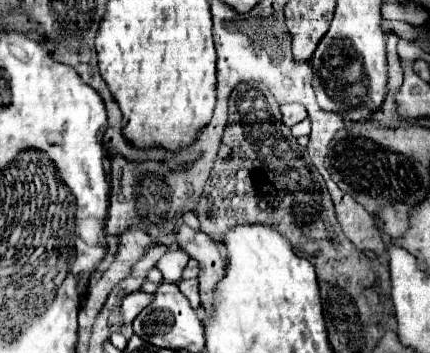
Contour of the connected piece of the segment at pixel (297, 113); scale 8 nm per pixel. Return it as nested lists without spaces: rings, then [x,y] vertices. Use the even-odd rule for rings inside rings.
[[[289,103],[289,105],[281,105],[281,115],[283,115],[283,123],[287,127],[293,127],[295,123],[307,119],[307,109],[301,103]]]

